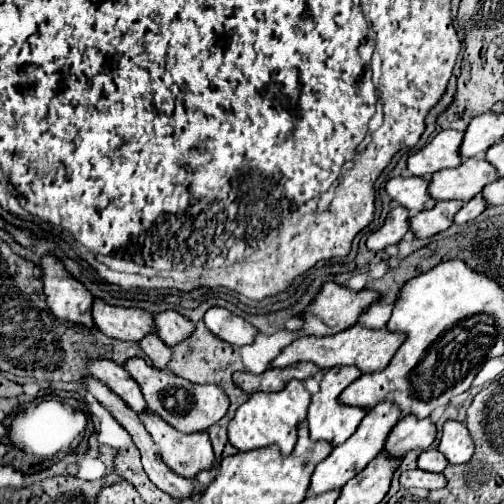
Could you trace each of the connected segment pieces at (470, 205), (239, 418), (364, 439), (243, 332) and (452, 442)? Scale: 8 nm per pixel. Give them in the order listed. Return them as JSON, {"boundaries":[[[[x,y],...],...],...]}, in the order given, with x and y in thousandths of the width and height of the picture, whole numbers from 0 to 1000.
{"boundaries":[[[[944,387],[940,395],[933,395],[921,415],[913,415],[913,423],[905,423],[905,442],[925,442],[933,435],[944,435],[960,415],[964,415],[964,399],[956,387]]],[[[575,756],[556,780],[504,780],[484,804],[468,812],[452,843],[452,875],[472,895],[500,895],[532,883],[552,883],[556,895],[575,899],[591,871],[591,839],[607,831],[615,780],[599,756]]],[[[758,796],[746,808],[730,812],[726,827],[718,831],[718,839],[710,843],[710,855],[675,887],[663,887],[663,895],[655,899],[651,911],[643,911],[639,919],[627,923],[627,935],[619,942],[619,962],[615,962],[615,978],[619,982],[635,982],[659,970],[675,970],[687,962],[687,954],[694,954],[698,946],[706,946],[766,883],[766,867],[774,863],[778,847],[798,831],[798,815],[790,804],[778,804],[774,796]]],[[[421,609],[405,625],[405,641],[429,669],[437,669],[440,677],[448,677],[464,688],[504,681],[504,673],[512,665],[512,653],[504,645],[496,645],[492,637],[484,637],[472,625],[460,625],[452,613],[440,613],[440,609]]],[[[889,835],[881,843],[881,859],[877,859],[869,895],[897,923],[929,919],[933,907],[940,903],[940,875],[937,875],[925,843],[909,839],[909,835]]]]}

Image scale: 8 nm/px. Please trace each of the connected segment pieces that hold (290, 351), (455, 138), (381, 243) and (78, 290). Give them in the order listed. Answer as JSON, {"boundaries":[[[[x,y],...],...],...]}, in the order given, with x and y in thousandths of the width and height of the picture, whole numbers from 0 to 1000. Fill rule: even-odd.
{"boundaries":[[[[702,645],[698,653],[687,653],[679,661],[667,665],[651,665],[651,669],[595,669],[587,673],[579,685],[571,685],[567,692],[560,692],[560,700],[536,720],[536,728],[575,728],[583,720],[595,716],[619,716],[627,720],[635,732],[655,732],[667,724],[706,724],[718,740],[742,740],[754,736],[770,724],[770,716],[782,708],[782,700],[790,696],[790,688],[802,681],[802,661],[778,661],[770,653],[730,653],[722,645]]],[[[873,260],[857,276],[857,284],[849,284],[841,296],[833,296],[810,315],[810,339],[817,347],[845,351],[873,335],[909,331],[921,319],[913,312],[917,276],[921,276],[921,264],[913,260]]],[[[786,411],[774,419],[774,427],[766,431],[766,442],[730,470],[730,494],[738,498],[758,498],[770,486],[786,486],[798,478],[798,470],[806,466],[806,458],[813,454],[810,446],[810,415],[802,411]]],[[[107,506],[83,510],[79,538],[99,617],[111,621],[111,629],[123,637],[159,641],[183,653],[183,581],[135,546],[127,538],[127,526]]]]}

